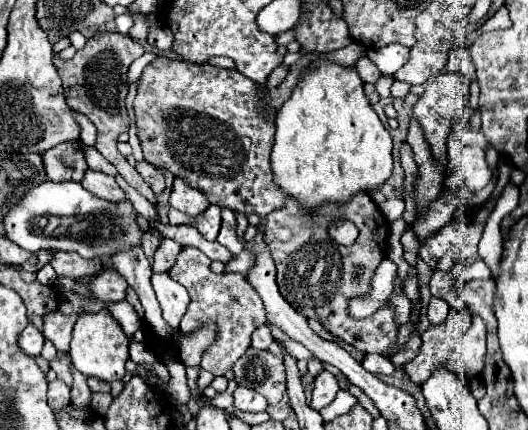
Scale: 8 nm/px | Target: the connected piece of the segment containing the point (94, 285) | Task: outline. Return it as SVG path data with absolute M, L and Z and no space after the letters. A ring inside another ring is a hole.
M109 270L109 272L103 272L97 278L93 278L89 282L87 290L89 290L89 300L111 304L111 302L125 300L127 282L121 274L117 274L115 270Z

